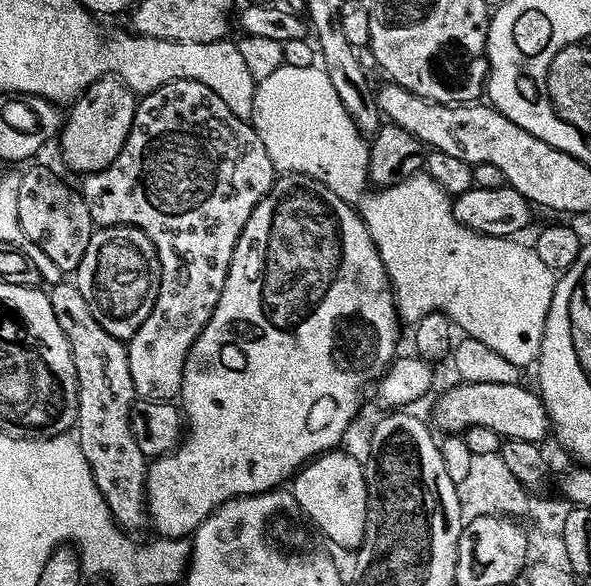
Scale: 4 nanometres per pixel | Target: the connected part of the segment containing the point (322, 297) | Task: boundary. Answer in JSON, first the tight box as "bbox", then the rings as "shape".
{"bbox":[146,173,402,538],"shape":[[[280,173],[276,182],[272,184],[272,190],[256,204],[250,219],[246,219],[246,227],[242,227],[242,235],[234,247],[234,255],[228,268],[226,283],[222,287],[222,295],[218,299],[218,307],[214,307],[214,315],[210,315],[199,339],[188,352],[178,394],[182,416],[186,422],[186,436],[172,452],[155,458],[148,467],[146,492],[151,528],[156,528],[161,538],[188,537],[195,534],[196,528],[219,505],[226,504],[234,497],[252,497],[256,493],[269,493],[272,489],[279,489],[295,477],[312,458],[335,450],[341,444],[344,432],[361,409],[365,400],[363,389],[368,384],[369,388],[379,381],[389,365],[396,360],[400,328],[402,322],[396,312],[392,283],[384,271],[384,264],[364,218],[348,202],[334,195],[330,187],[326,187],[313,177],[307,177],[305,173]]]}

